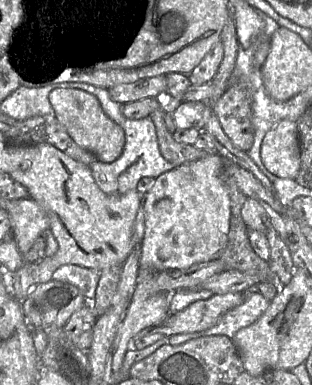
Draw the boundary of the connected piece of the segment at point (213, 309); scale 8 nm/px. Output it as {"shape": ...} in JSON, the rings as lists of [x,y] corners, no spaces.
{"shape":[[[245,293],[213,294],[208,299],[195,301],[179,312],[169,313],[161,322],[142,329],[139,338],[153,333],[170,337],[209,329],[229,310],[240,305],[245,295]]]}

